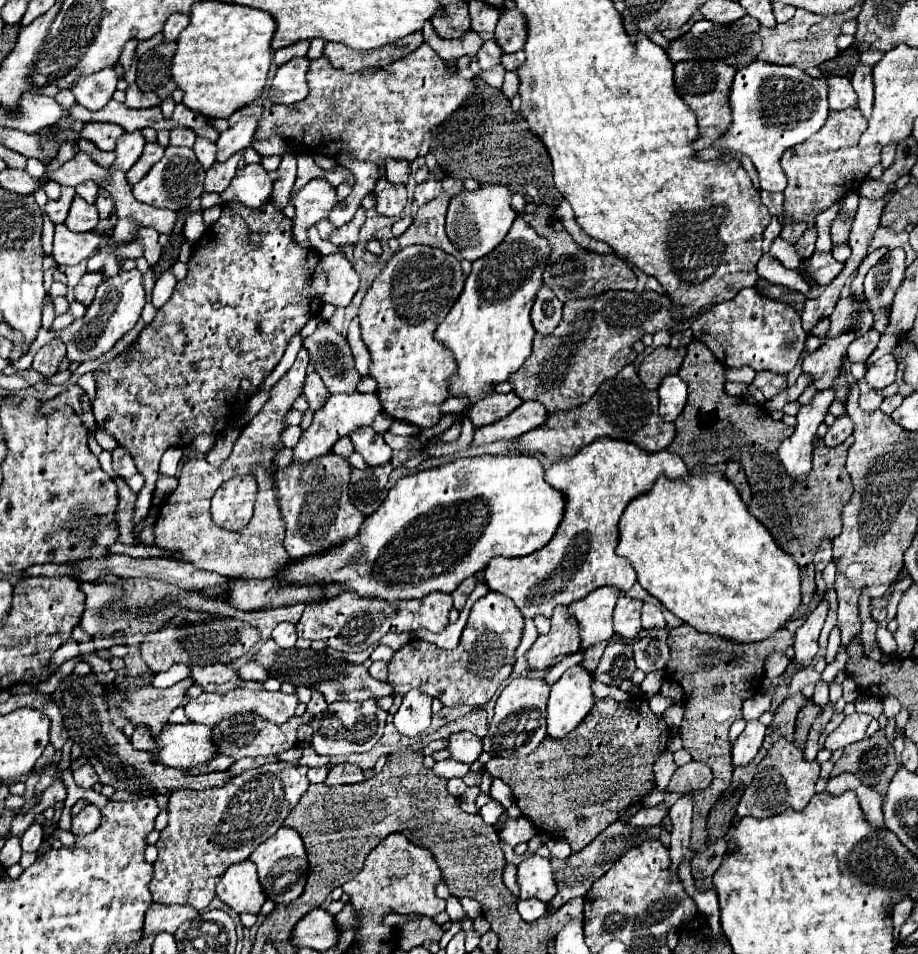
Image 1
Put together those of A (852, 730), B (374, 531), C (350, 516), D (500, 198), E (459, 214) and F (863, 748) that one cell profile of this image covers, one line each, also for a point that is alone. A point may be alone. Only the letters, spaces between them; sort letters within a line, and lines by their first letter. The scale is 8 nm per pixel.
A
B
C
D E
F

